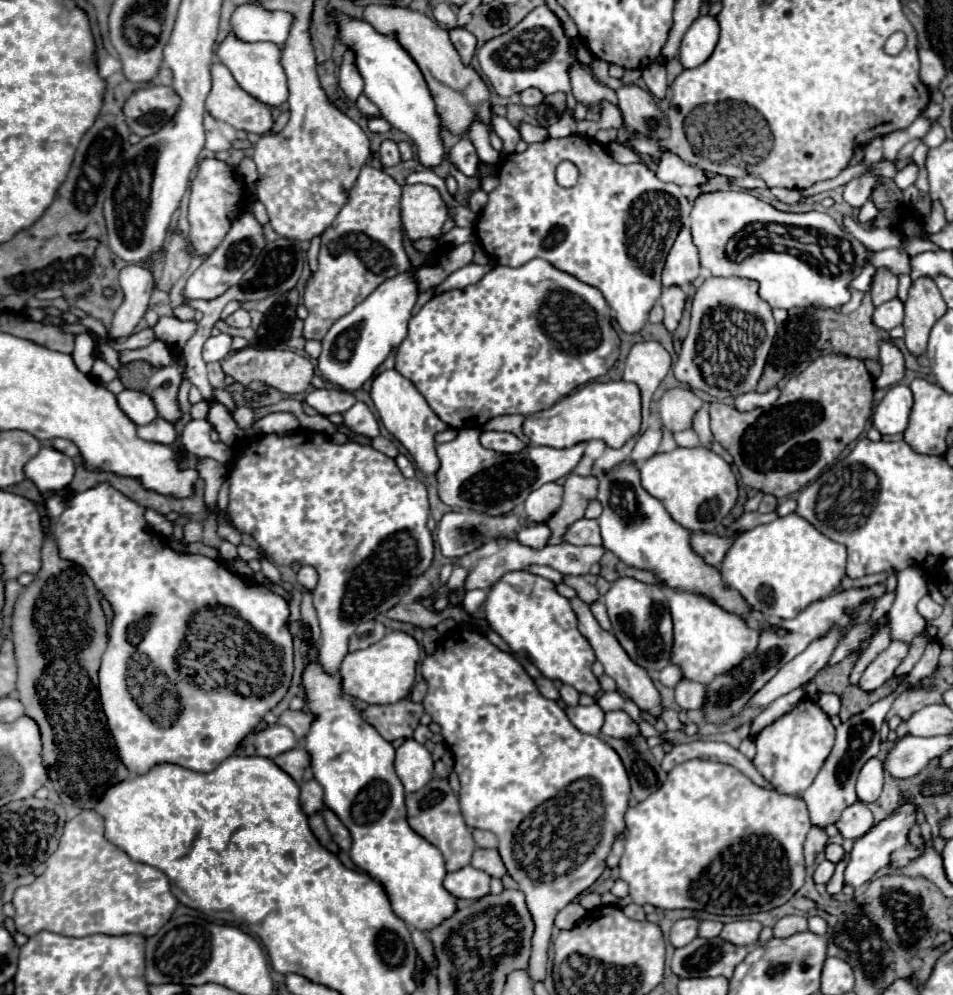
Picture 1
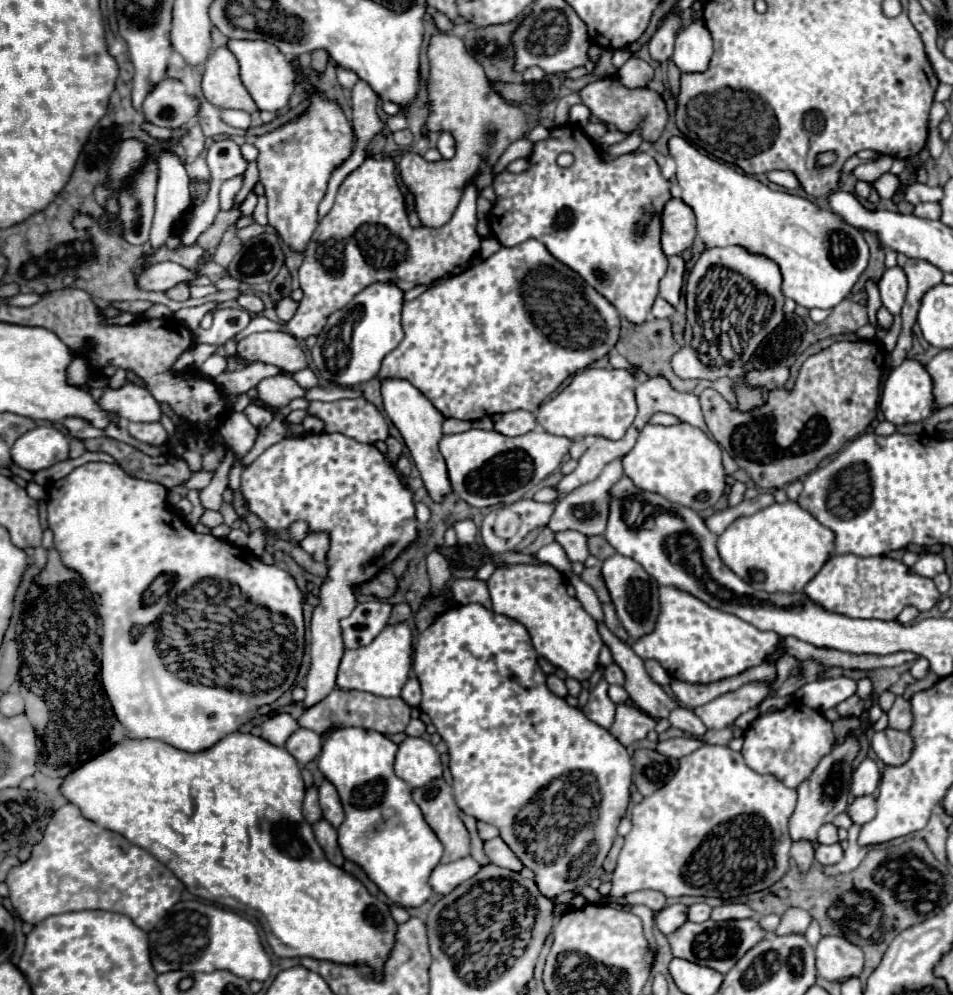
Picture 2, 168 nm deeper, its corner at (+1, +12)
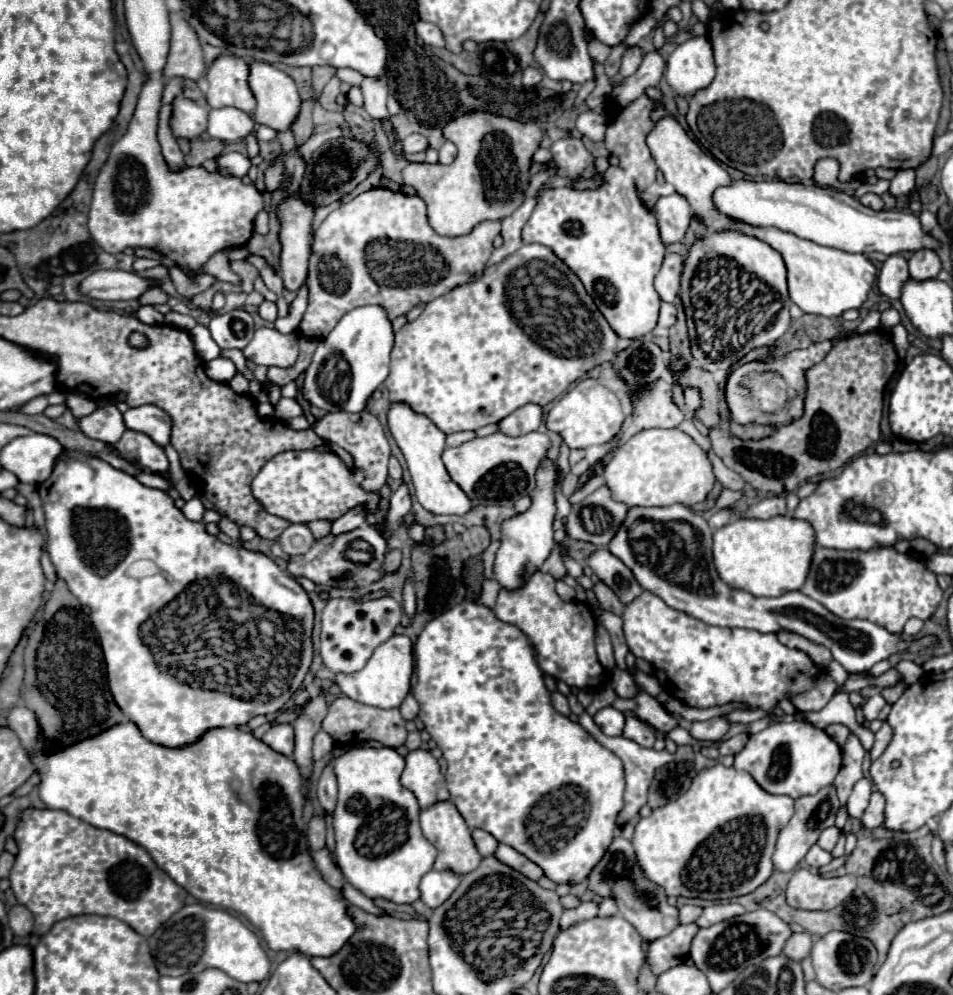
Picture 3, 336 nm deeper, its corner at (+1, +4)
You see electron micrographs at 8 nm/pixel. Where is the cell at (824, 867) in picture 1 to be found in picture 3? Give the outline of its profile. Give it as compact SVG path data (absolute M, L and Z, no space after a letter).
M817 844L809 848L809 852L805 854L805 862L811 866L811 868L819 868L819 866L825 866L831 862L831 854L825 852L823 848L819 848Z

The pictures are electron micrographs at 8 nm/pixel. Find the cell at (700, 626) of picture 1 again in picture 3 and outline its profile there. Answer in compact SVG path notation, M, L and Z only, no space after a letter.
M645 590L625 606L623 632L629 650L637 658L651 662L661 688L693 708L739 702L747 704L749 710L771 710L779 700L811 690L825 674L809 654L787 648L775 634L703 624L685 612L669 608L659 596Z

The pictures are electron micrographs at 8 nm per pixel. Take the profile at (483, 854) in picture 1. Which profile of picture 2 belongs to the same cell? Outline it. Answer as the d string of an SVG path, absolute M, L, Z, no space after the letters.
M499 836L493 838L493 840L487 840L483 850L485 850L487 858L491 860L491 864L495 864L495 866L509 868L509 870L515 870L515 872L519 872L523 868L519 858L511 852L511 848L507 848L507 844Z

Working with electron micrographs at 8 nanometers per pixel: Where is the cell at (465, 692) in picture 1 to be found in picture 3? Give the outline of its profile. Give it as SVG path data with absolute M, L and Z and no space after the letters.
M465 600L457 606L453 606L451 610L439 614L437 618L433 618L423 628L423 632L419 634L419 640L415 644L417 682L411 690L411 694L415 696L415 700L421 706L419 718L423 720L425 730L437 742L437 746L443 752L443 758L449 764L445 780L447 780L447 788L449 788L449 794L451 794L451 802L457 806L457 810L465 818L467 826L471 830L481 828L481 830L493 834L499 842L513 846L517 852L525 854L529 860L539 864L543 868L545 876L551 878L553 882L557 882L557 884L561 884L561 882L577 884L577 882L587 880L591 868L595 868L595 864L601 860L603 852L609 848L609 844L615 836L615 816L623 808L623 790L625 790L623 788L625 786L623 764L613 752L607 752L607 748L603 748L599 742L595 742L595 738L591 734L587 734L577 722L571 722L569 718L555 712L555 708L551 706L549 690L543 684L543 672L539 670L533 654L535 652L533 652L531 642L527 640L527 636L517 626L501 622L493 614L491 608L487 608L483 604L475 604L471 600Z

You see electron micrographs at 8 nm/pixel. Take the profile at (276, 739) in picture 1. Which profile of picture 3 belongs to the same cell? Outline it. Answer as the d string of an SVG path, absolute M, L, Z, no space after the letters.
M275 724L263 734L263 742L271 746L275 752L285 756L293 754L293 726L291 724Z

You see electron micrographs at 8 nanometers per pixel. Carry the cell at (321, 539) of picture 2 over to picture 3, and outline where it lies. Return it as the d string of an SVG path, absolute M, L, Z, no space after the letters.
M355 506L351 508L349 512L345 512L341 518L337 518L333 522L333 528L331 532L335 534L343 534L343 532L349 532L349 530L355 530L359 526L363 526L367 520L367 510L363 506Z

